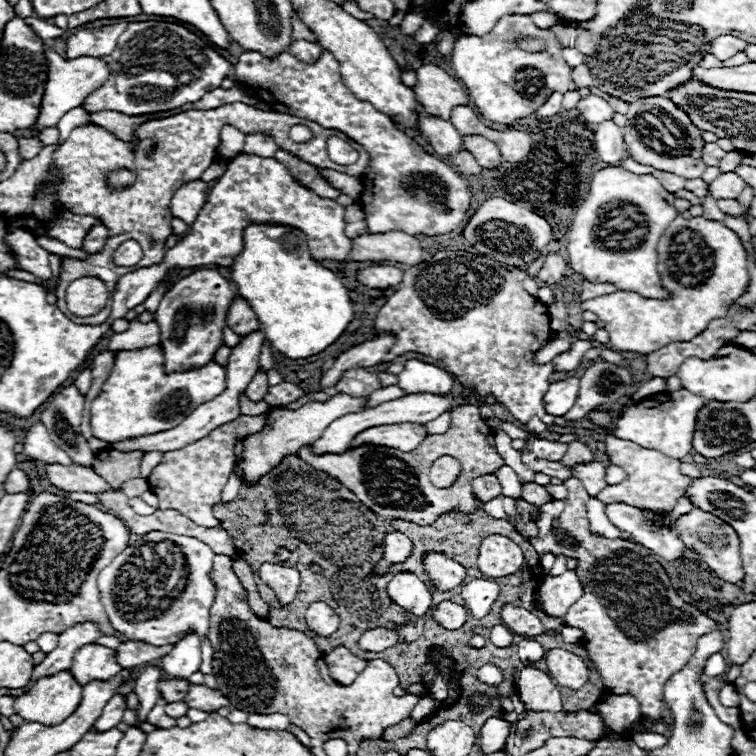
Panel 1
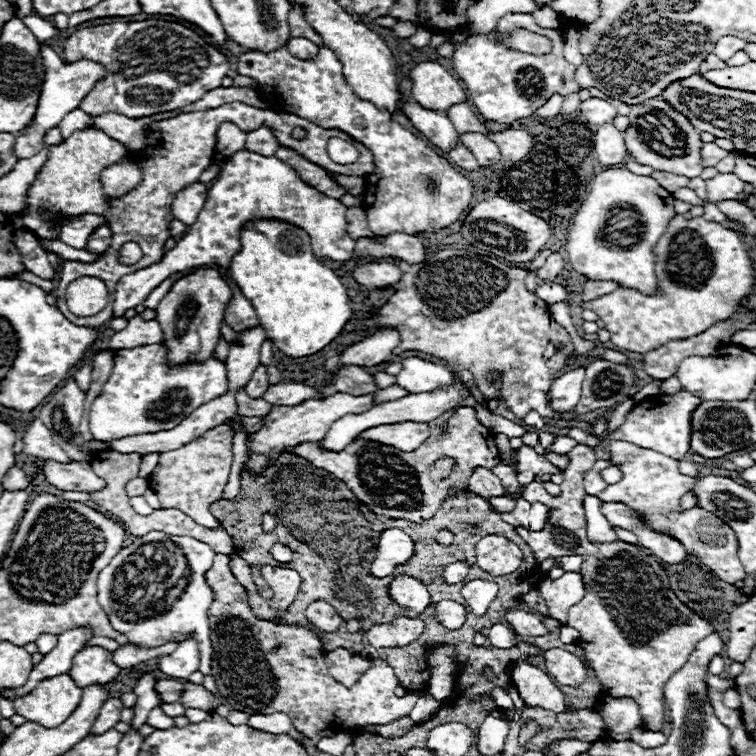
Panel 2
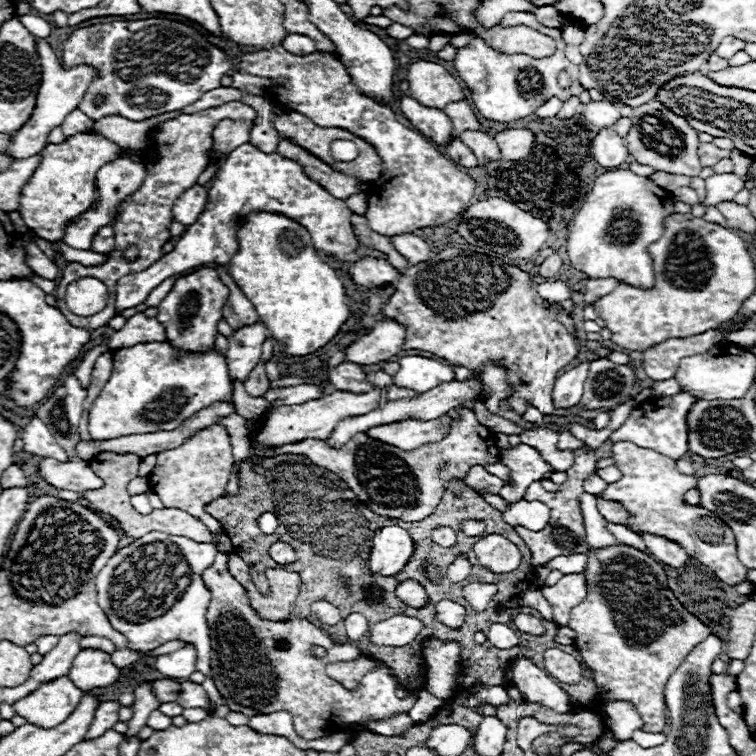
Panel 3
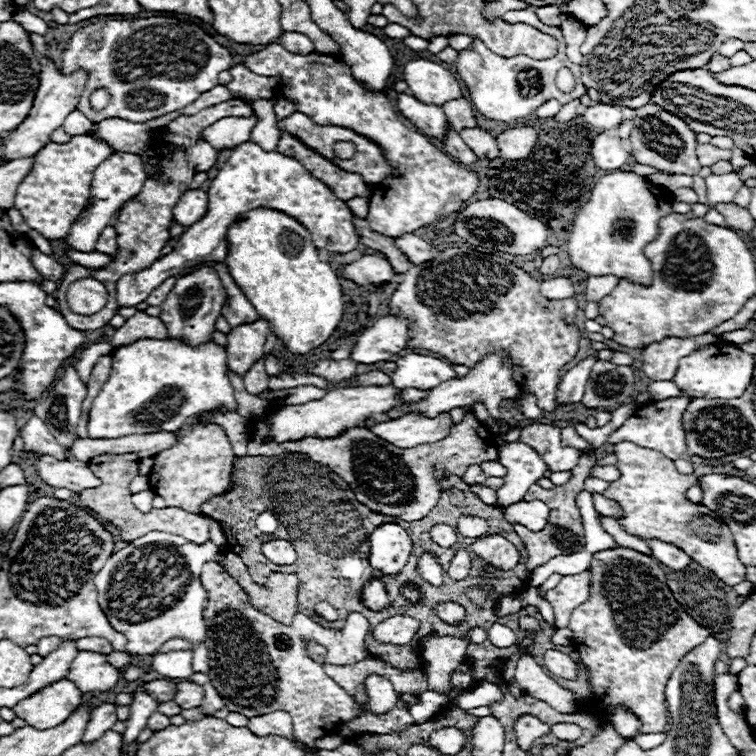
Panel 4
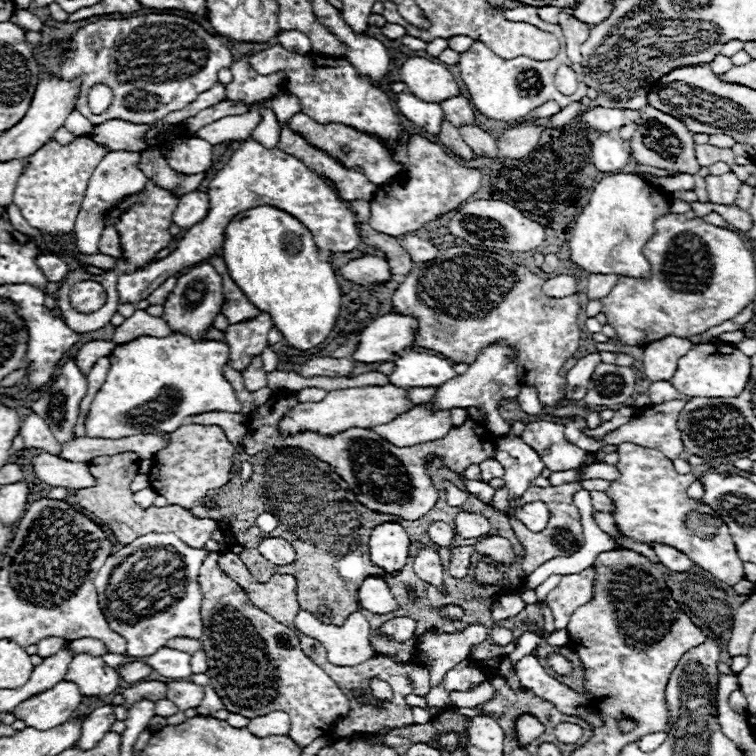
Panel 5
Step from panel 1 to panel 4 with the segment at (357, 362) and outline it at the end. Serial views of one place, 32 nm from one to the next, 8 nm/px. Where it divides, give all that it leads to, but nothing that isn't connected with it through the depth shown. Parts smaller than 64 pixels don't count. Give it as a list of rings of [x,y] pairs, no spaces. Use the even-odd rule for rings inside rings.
[[[382,316],[360,334],[350,358],[362,364],[384,362],[388,360],[388,356],[382,356],[382,352],[398,354],[400,350],[404,350],[410,340],[408,330],[410,320],[402,320],[398,316]]]

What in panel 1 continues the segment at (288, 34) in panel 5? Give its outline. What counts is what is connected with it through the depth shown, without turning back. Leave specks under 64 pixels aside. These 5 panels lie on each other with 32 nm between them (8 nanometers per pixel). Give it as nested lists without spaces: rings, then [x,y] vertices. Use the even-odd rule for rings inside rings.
[[[293,40],[288,50],[293,56],[298,56],[298,60],[314,63],[320,57],[322,47],[308,40]]]

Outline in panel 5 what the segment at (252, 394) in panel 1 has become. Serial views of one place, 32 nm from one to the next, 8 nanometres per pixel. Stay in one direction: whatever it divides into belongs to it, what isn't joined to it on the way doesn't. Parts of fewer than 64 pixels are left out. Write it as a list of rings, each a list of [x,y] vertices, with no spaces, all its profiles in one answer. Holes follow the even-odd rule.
[[[256,356],[256,358],[250,360],[250,364],[242,370],[242,378],[244,378],[244,384],[246,384],[246,388],[248,388],[250,392],[266,386],[266,372],[264,372],[264,368],[262,368],[260,356]]]

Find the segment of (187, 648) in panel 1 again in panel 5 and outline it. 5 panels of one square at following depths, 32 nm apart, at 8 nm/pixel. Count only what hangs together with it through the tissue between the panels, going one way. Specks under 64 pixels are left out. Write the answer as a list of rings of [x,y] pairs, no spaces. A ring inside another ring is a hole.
[[[160,648],[150,656],[142,656],[138,658],[144,664],[148,664],[150,668],[154,668],[158,674],[172,678],[172,680],[184,680],[192,674],[190,670],[190,654],[180,652],[180,650],[172,650],[172,648]]]

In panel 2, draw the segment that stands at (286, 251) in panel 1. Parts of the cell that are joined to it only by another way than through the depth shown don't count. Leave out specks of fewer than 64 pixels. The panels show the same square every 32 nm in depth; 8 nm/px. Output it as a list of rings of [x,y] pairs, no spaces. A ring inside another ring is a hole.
[[[254,218],[240,230],[240,244],[240,252],[228,266],[230,278],[254,304],[268,338],[294,358],[328,346],[342,332],[352,310],[340,278],[314,256],[310,236],[286,220]]]

